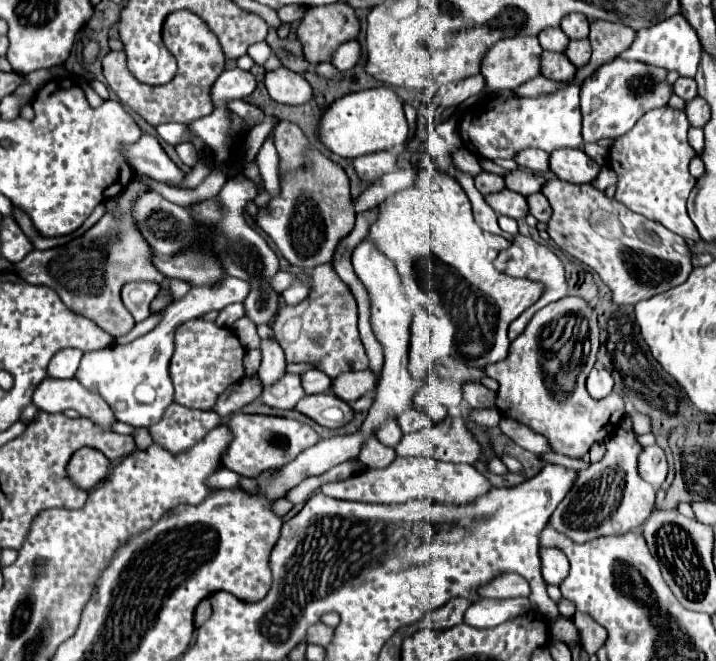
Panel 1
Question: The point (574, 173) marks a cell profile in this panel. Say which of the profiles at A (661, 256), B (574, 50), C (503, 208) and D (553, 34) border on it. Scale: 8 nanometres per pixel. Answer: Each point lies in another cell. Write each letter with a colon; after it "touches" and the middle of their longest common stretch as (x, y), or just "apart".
A: touches (572, 183)
B: apart
C: apart
D: apart

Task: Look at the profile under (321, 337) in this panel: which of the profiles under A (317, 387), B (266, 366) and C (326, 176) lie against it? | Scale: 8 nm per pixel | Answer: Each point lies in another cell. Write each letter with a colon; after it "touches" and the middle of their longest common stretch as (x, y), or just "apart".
A: touches (325, 373)
B: touches (282, 350)
C: touches (321, 264)

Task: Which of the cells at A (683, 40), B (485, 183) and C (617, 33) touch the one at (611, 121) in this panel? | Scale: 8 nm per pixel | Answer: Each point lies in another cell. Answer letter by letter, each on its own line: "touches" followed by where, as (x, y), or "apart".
A: touches (644, 63)
B: apart
C: touches (598, 67)

